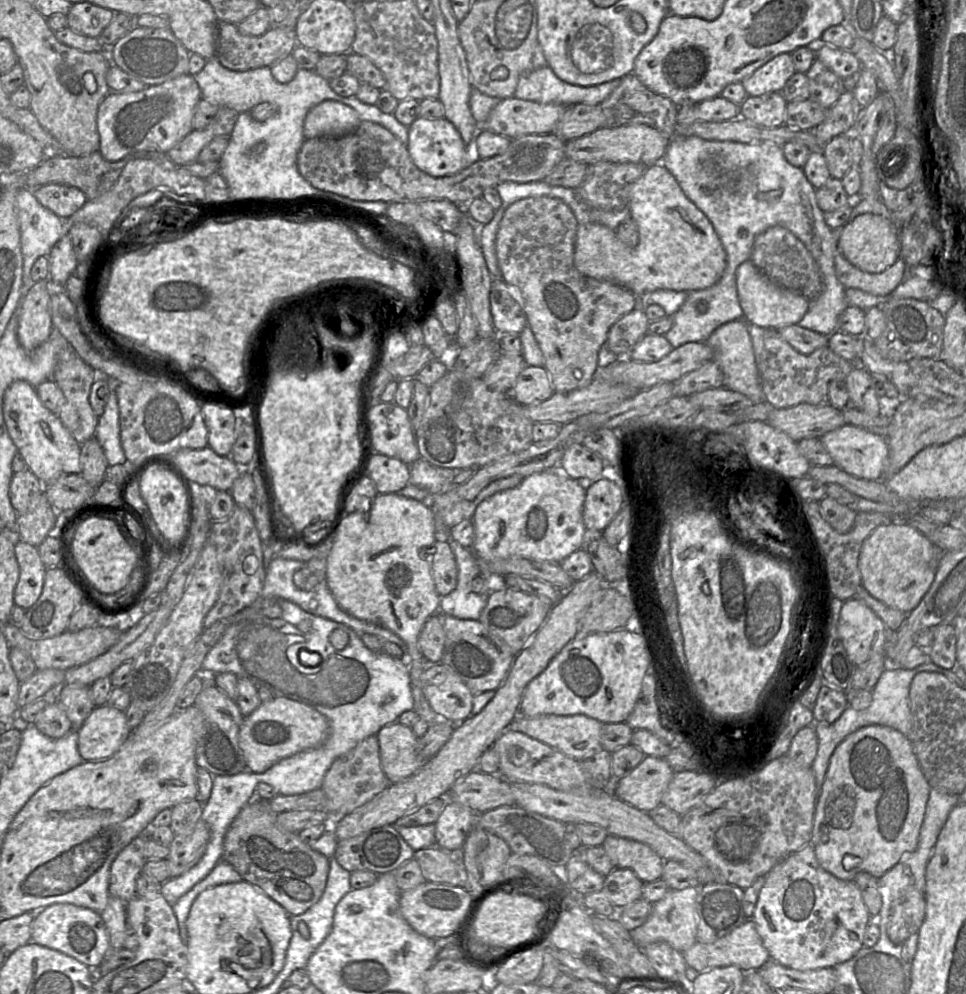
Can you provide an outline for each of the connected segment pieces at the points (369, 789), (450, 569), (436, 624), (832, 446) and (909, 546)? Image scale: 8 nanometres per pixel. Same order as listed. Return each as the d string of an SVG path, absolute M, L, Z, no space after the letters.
M377 735L368 736L352 750L337 758L326 772L321 785L326 795L324 812L328 814L329 820L338 822L356 808L370 801L389 784L390 781L381 765Z
M446 539L435 541L431 573L435 589L441 597L448 595L456 588L458 567L455 556Z
M435 613L424 623L419 636L418 646L429 663L440 663L445 643L445 632L440 615Z
M845 424L824 434L820 440L830 454L834 465L846 473L866 480L881 480L884 478L889 453L885 437L860 427Z
M908 523L878 526L863 542L858 567L862 586L875 599L906 614L914 610L934 581L940 552Z

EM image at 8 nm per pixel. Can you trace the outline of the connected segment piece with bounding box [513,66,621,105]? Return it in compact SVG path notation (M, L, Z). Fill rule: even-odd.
M545 66L523 75L514 92L515 98L540 104L597 105L602 103L620 84L621 79L592 86L567 83Z

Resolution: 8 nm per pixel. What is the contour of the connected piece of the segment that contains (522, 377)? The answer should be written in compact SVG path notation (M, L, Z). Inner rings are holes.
M527 365L517 377L510 396L523 406L539 404L555 392L544 367Z

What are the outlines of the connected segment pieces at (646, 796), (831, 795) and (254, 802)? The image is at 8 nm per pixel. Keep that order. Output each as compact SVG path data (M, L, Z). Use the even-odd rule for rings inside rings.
M645 756L627 776L614 781L611 791L624 802L648 813L662 803L673 775L664 758Z
M870 725L851 733L833 751L816 801L812 835L809 844L814 849L817 862L824 870L841 880L854 881L854 877L858 872L867 872L875 878L880 878L886 871L899 862L903 854L912 852L917 848L930 789L931 786L926 780L914 753L912 742L900 731L887 726Z
M255 791L225 834L222 860L231 864L243 881L253 884L283 907L290 917L298 916L322 897L329 873L329 859L302 841L298 833L280 827L277 818L278 813L271 808L270 801L262 799Z

